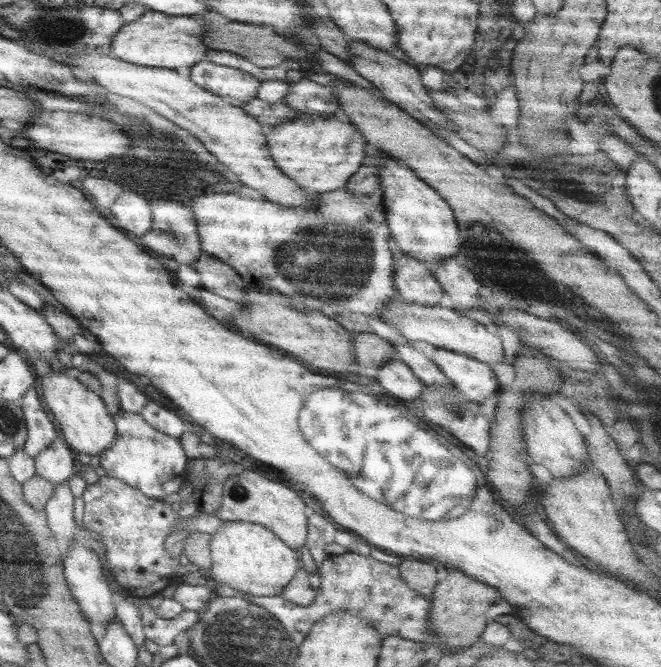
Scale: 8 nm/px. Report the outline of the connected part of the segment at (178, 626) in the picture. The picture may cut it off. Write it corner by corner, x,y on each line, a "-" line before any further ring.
149,597
138,598
141,604
141,621
145,638
155,642
158,647
168,646
174,642
174,638
184,630
188,630
198,622
201,614
196,611
184,611
174,618
165,619
159,617
155,610
148,605

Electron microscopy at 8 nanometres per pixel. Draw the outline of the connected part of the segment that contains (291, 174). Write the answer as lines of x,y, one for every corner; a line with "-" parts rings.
299,115
292,121
276,125
266,134
268,148
279,170
298,186
316,196
334,192
346,186
348,193
372,196
380,190
377,164
366,157
370,148
353,126
335,116
313,117

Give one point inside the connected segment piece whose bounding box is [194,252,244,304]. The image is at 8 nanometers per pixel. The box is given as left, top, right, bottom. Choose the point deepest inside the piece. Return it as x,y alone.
214,275

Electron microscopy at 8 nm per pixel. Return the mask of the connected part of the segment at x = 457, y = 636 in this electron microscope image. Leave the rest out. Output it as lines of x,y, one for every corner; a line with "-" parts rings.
448,570
446,578
438,581
430,600
429,628
443,650
460,650
478,643
488,622
485,615
499,598
495,588
487,587
459,570

